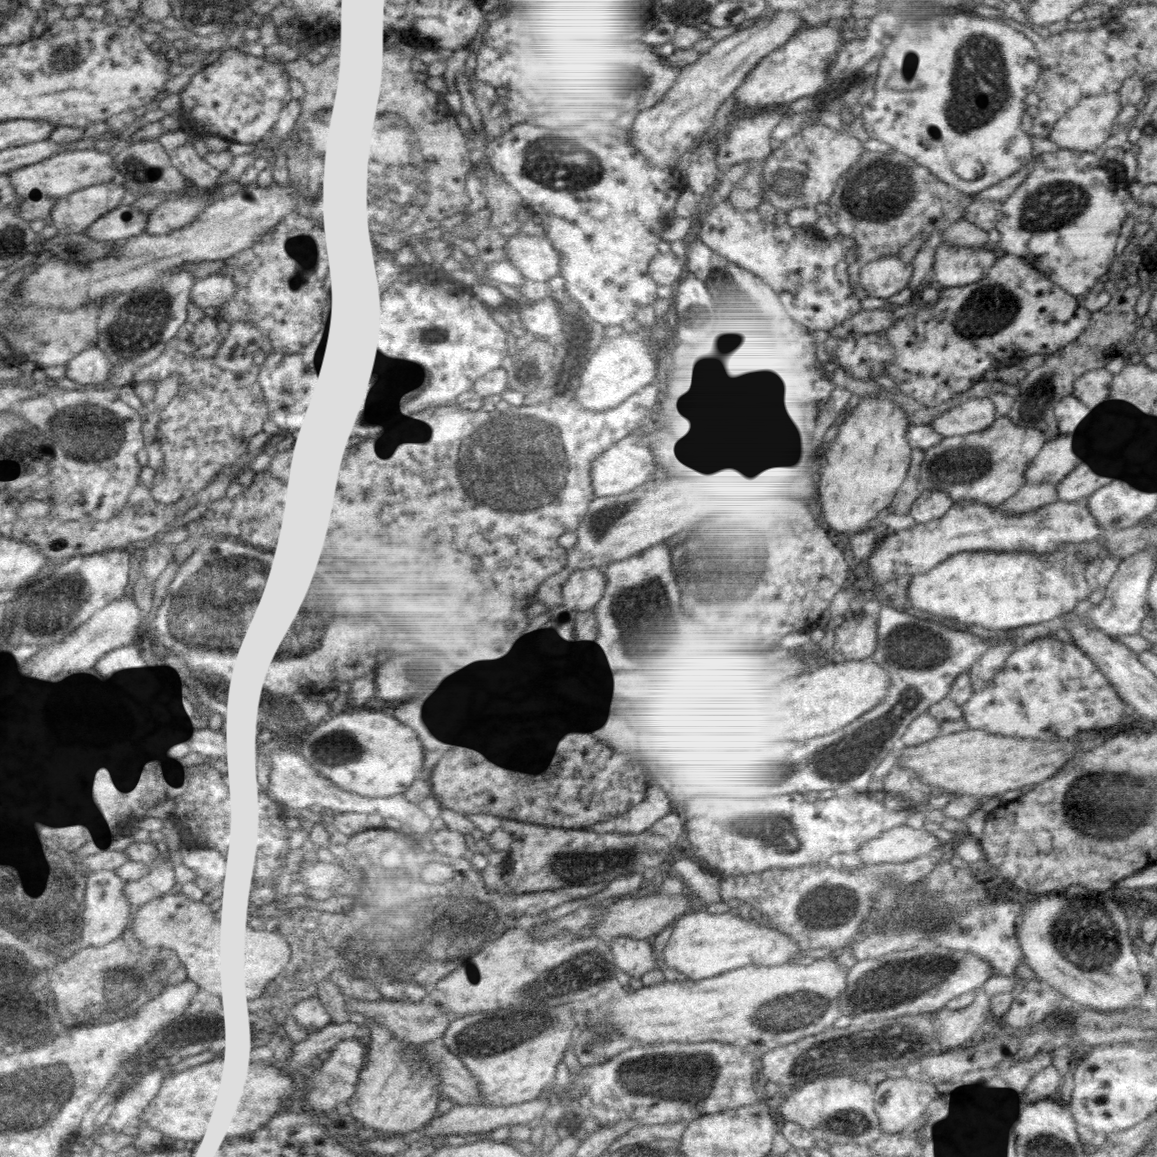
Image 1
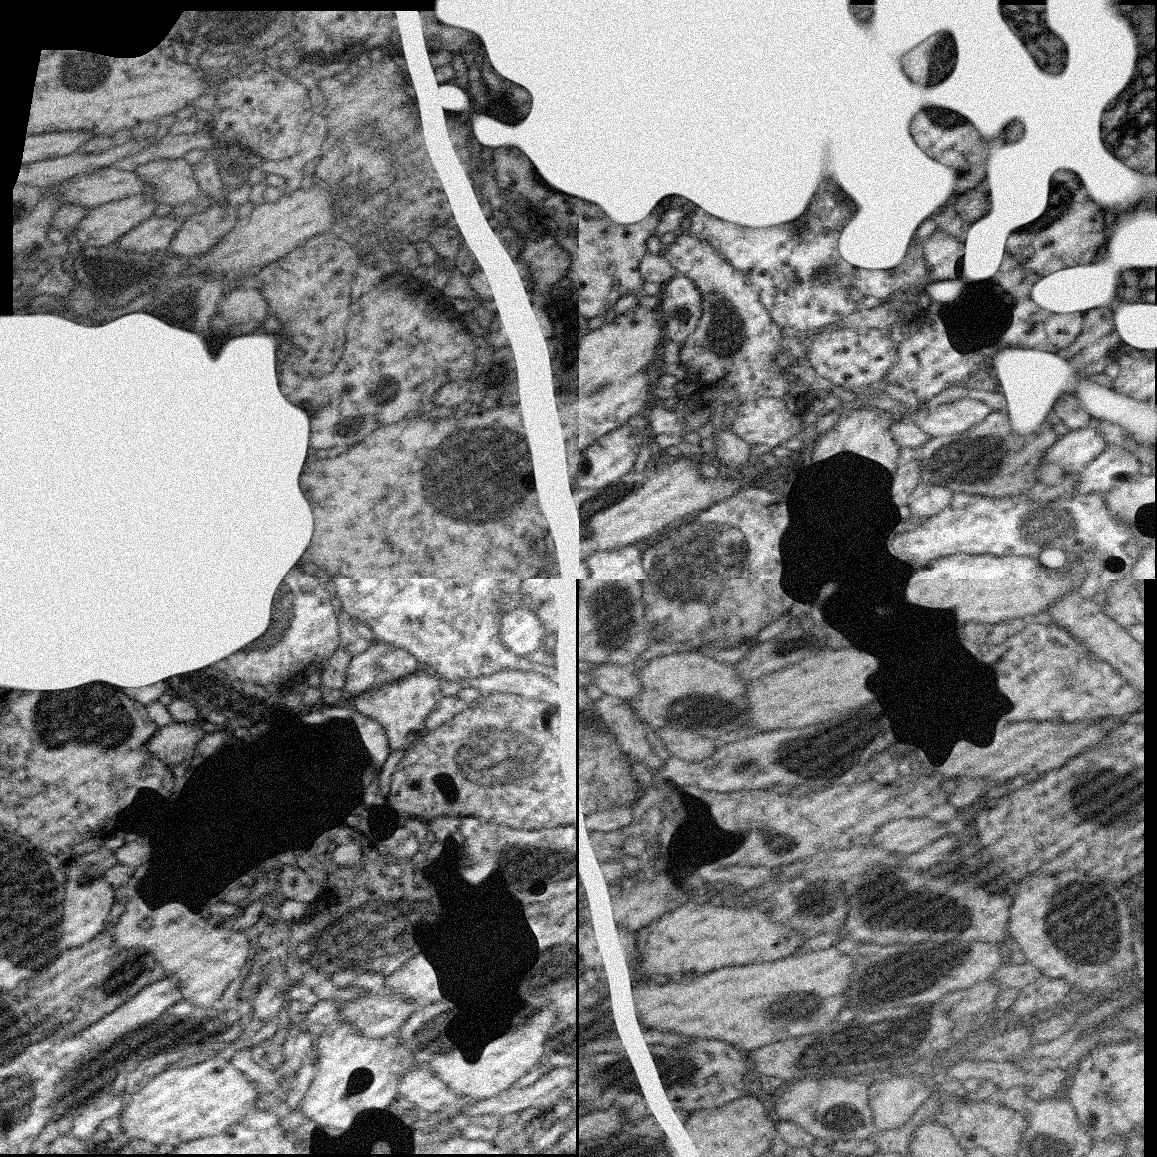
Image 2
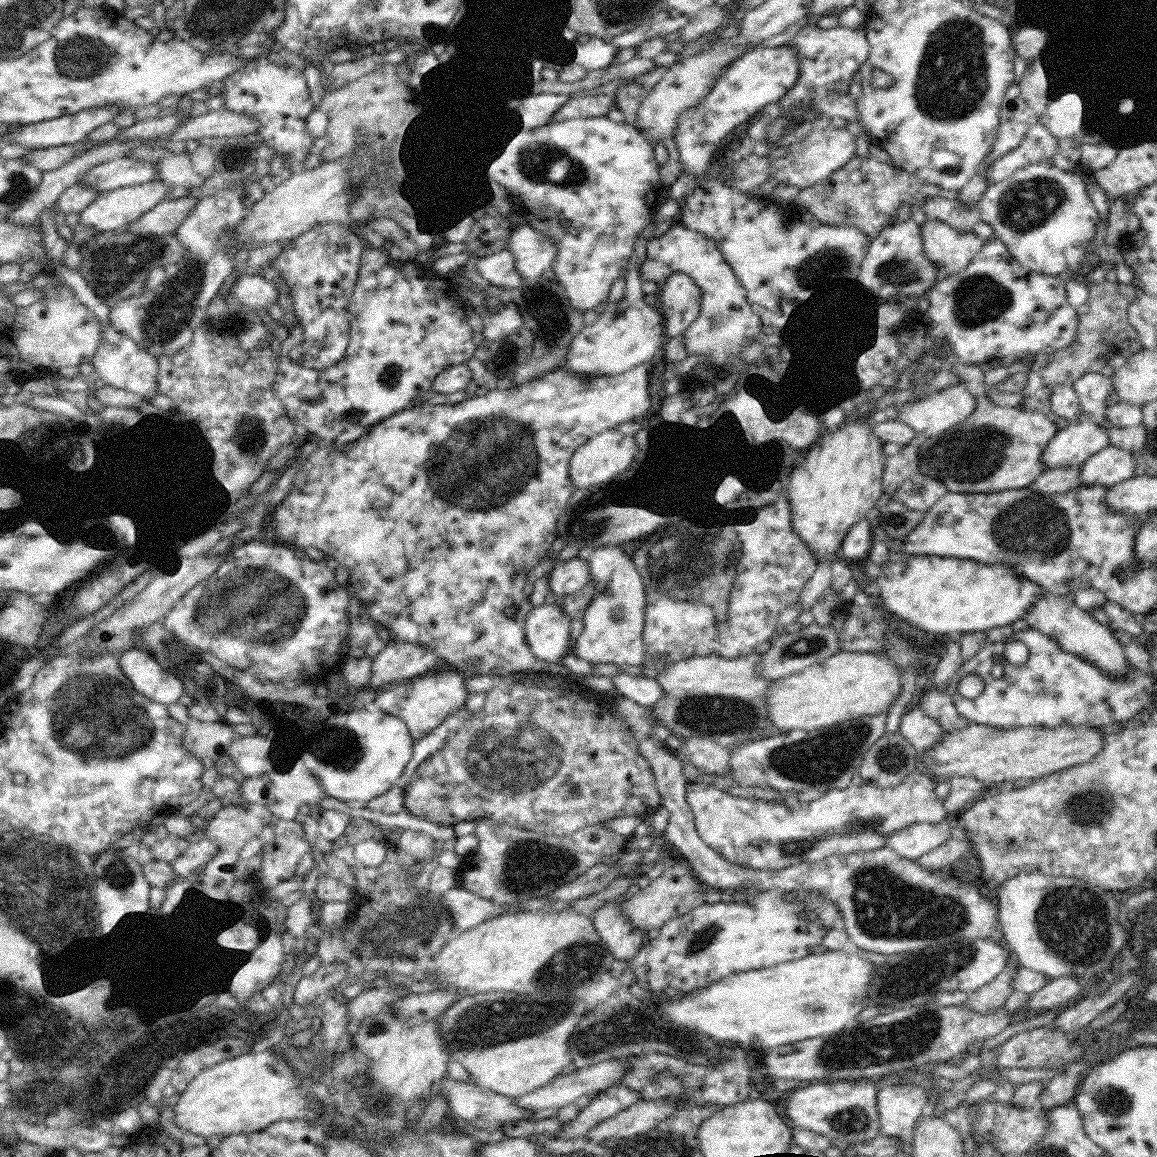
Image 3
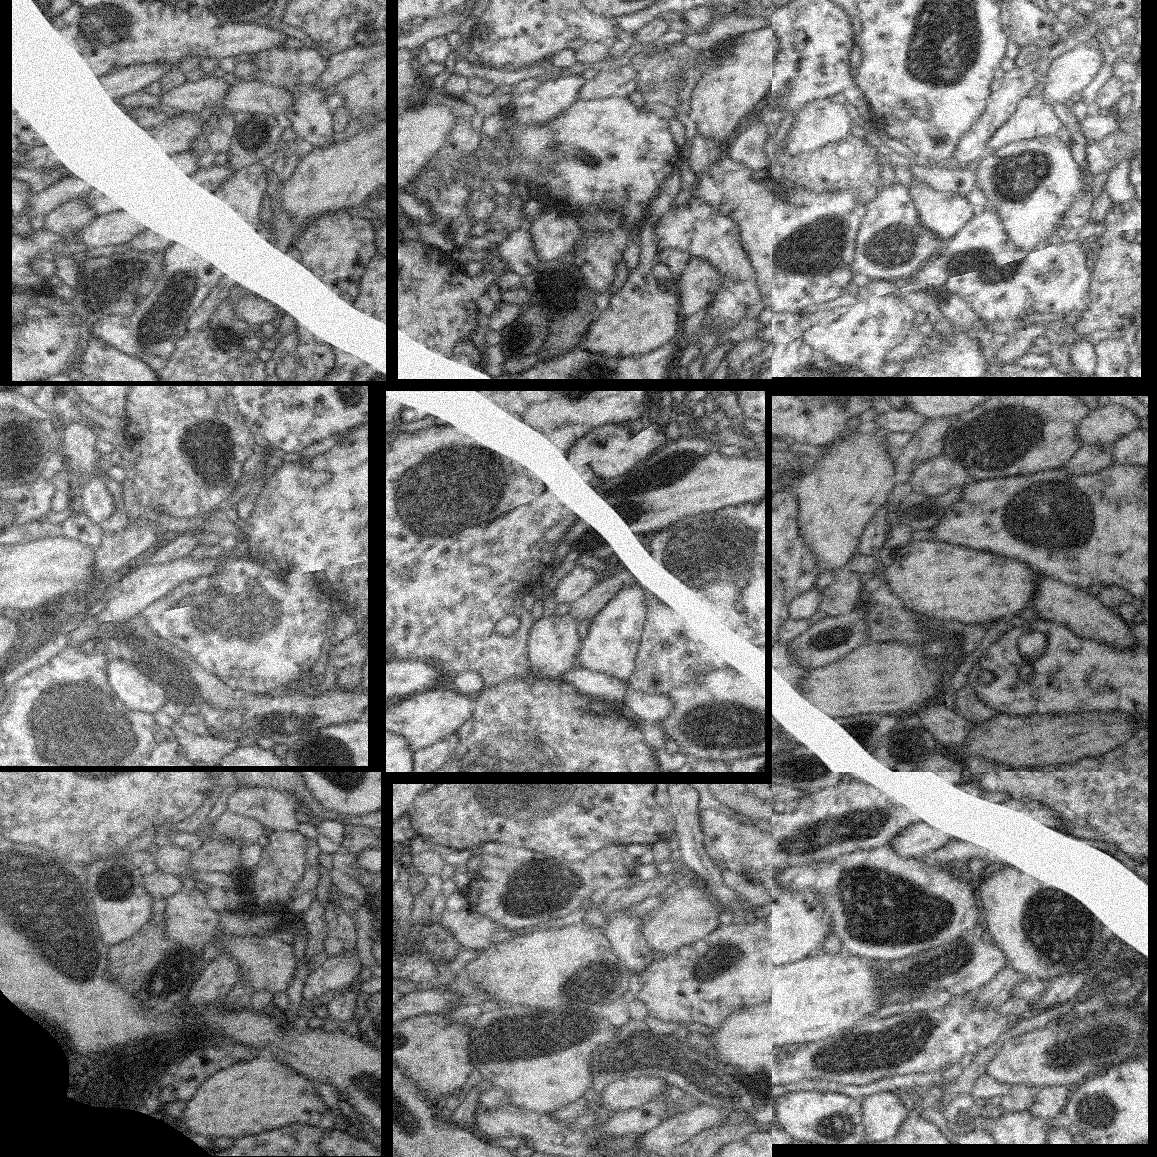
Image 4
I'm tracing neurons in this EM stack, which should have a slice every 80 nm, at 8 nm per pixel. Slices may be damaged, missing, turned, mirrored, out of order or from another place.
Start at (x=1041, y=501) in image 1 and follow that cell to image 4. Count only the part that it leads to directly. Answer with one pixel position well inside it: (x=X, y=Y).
(x=1092, y=458)

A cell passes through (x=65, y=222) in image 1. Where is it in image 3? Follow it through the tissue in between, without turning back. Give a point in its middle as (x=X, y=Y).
(x=117, y=208)

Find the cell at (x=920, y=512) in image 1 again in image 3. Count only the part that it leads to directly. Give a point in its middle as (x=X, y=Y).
(x=920, y=493)

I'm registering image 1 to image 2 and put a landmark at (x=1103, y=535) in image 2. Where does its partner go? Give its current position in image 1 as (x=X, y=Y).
(x=1095, y=537)

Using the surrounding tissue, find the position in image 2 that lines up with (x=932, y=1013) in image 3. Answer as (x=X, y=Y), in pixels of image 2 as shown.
(x=930, y=1009)

